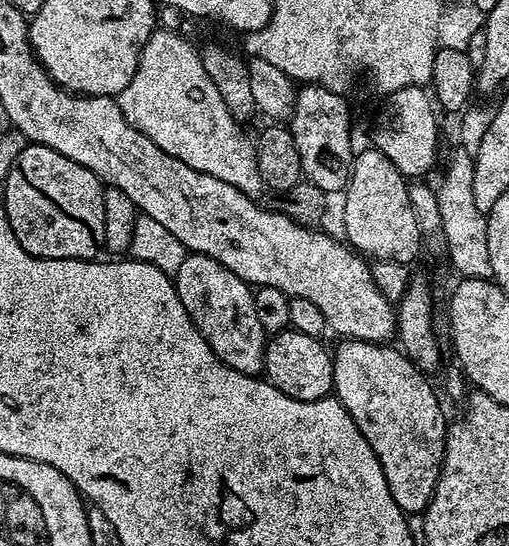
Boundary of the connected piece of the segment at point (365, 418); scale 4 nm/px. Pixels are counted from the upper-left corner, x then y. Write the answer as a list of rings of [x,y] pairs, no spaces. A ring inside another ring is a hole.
[[[348,339],[342,340],[340,344],[337,353],[335,349],[332,354],[333,393],[337,400],[343,403],[343,407],[351,415],[351,419],[355,419],[355,427],[359,427],[359,431],[363,431],[363,439],[367,439],[367,443],[371,443],[371,451],[375,451],[375,455],[379,459],[379,467],[383,467],[383,475],[387,475],[387,487],[391,487],[391,499],[395,499],[395,503],[399,503],[399,507],[407,515],[424,514],[441,474],[441,464],[445,458],[445,434],[447,432],[447,420],[445,421],[444,415],[441,414],[441,405],[437,402],[437,393],[433,390],[432,383],[429,382],[432,380],[421,370],[416,369],[400,348],[393,346],[392,349],[392,344],[376,341],[350,341]]]

